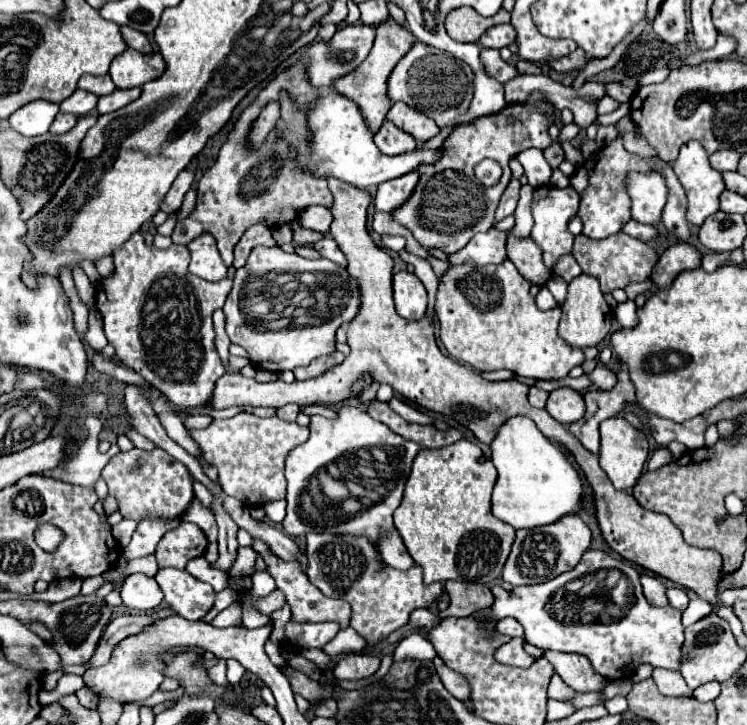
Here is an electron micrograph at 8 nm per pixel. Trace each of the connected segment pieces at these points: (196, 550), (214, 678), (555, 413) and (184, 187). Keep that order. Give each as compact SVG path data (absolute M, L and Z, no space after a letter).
M180 523L176 529L168 531L156 547L156 561L160 567L184 569L194 557L204 555L206 535L194 523Z
M220 659L214 667L208 669L208 679L218 685L218 687L228 687L228 679L226 679L226 661Z
M560 387L560 389L550 391L548 401L546 401L546 411L556 421L570 425L584 415L586 407L584 407L584 399L578 391L570 389L570 387Z
M182 171L182 173L176 177L176 181L172 183L172 187L170 187L170 191L166 193L164 201L160 203L160 211L168 213L168 215L176 213L176 211L180 209L180 205L182 205L182 199L184 199L186 191L188 191L190 185L192 185L192 179L194 179L194 173Z

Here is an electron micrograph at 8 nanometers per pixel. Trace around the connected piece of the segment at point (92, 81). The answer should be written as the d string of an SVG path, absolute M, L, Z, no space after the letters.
M84 75L84 77L80 77L78 87L88 91L88 93L94 93L94 95L108 95L112 89L116 89L116 85L112 83L110 75L104 75L104 77Z

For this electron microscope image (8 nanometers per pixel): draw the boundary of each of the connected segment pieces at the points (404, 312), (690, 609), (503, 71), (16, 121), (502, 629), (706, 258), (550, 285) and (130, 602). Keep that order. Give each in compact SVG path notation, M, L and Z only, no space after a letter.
M408 271L394 273L394 301L402 317L420 321L426 315L426 289L422 281Z
M694 597L694 599L690 601L690 605L686 607L686 611L682 613L682 625L688 627L688 625L696 623L698 619L702 619L704 615L708 615L710 611L714 611L714 607L712 607L708 601L704 601L704 599L700 599L700 597Z
M482 49L480 51L480 61L484 65L484 71L488 77L494 77L500 83L506 83L508 79L512 79L512 75L516 75L516 67L512 63L502 61L500 53L496 49Z
M32 101L14 111L8 117L8 123L14 131L18 131L24 137L36 137L44 135L48 127L52 125L52 119L58 113L58 105L50 101Z
M506 617L506 619L500 619L496 623L496 631L502 633L502 635L508 635L508 637L524 637L524 631L520 627L520 623L512 617Z
M730 251L723 253L706 253L702 257L701 267L703 267L706 272L714 272L719 266L729 260L730 254Z
M552 277L552 279L548 280L545 286L549 289L550 293L554 295L554 299L556 299L558 303L564 303L564 299L566 299L567 289L566 281L564 281L562 277Z
M134 573L126 577L120 597L122 597L122 605L138 611L148 611L162 603L158 583L154 581L154 577L142 573Z

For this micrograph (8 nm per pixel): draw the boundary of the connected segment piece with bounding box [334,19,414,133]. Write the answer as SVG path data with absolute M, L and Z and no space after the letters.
M388 19L388 21L380 23L380 25L376 27L374 47L372 47L372 51L368 53L368 57L364 59L364 63L362 63L352 75L344 75L344 79L338 79L338 81L334 83L334 89L336 89L336 91L340 91L340 93L346 95L348 99L352 99L352 101L364 111L364 117L368 119L368 123L370 123L370 127L372 127L374 133L380 129L380 125L382 125L384 119L386 119L388 109L392 107L392 103L390 103L388 97L384 95L384 91L386 91L386 79L388 79L388 75L390 75L394 63L400 61L404 53L408 53L408 49L412 47L412 43L414 43L414 35L412 35L406 27L398 25L394 19Z

